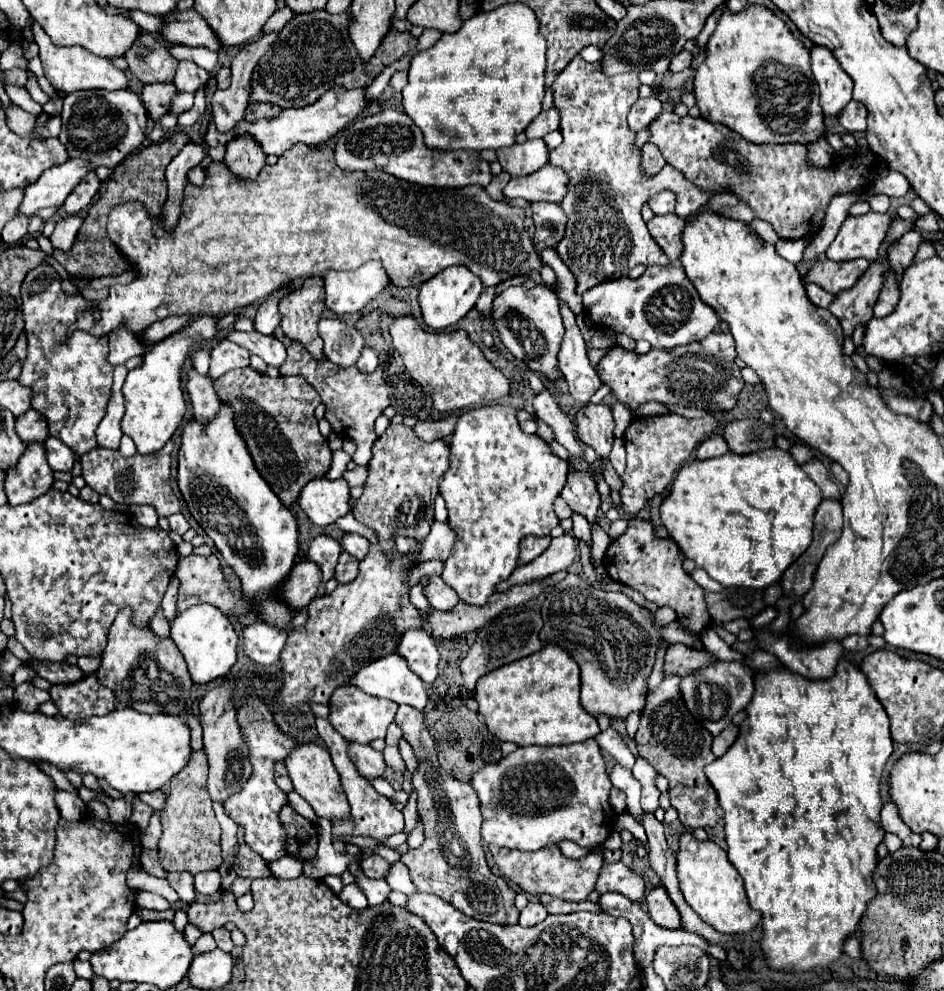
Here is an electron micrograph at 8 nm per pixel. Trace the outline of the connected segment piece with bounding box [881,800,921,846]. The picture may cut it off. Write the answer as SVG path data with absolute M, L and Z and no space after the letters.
M887 800L883 810L881 810L881 824L885 828L885 832L893 832L903 840L903 846L919 846L921 836L913 834L907 824L901 820L899 812L897 812L897 804L893 800Z

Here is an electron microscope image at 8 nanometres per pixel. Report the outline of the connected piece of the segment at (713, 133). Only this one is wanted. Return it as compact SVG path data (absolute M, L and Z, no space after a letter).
M665 110L651 126L651 138L649 142L653 142L667 164L671 164L673 168L677 168L679 172L685 174L685 178L689 182L693 182L697 188L701 188L703 192L713 192L713 194L721 194L721 192L731 192L735 194L739 200L743 200L757 218L767 220L773 230L777 232L779 238L803 238L803 236L815 236L823 224L825 212L829 202L835 196L841 194L863 194L873 176L877 176L877 166L879 166L879 158L865 146L857 146L853 156L839 156L835 158L835 162L831 166L825 168L815 168L809 164L809 150L803 144L751 144L747 140L743 140L739 134L733 134L727 126L723 124L713 124L705 118L693 118L693 116L677 116L671 110Z

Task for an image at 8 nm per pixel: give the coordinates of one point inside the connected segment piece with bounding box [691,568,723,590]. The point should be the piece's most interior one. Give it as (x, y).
(700, 576)

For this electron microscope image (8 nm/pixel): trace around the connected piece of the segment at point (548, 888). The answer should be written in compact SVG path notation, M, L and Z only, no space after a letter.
M557 844L545 846L535 852L521 852L521 850L507 850L501 848L499 854L495 854L495 864L503 872L505 878L515 882L523 892L529 894L551 894L555 898L581 902L587 900L587 896L593 892L601 864L603 864L603 850L601 852L589 852L583 858L569 860L561 854Z

